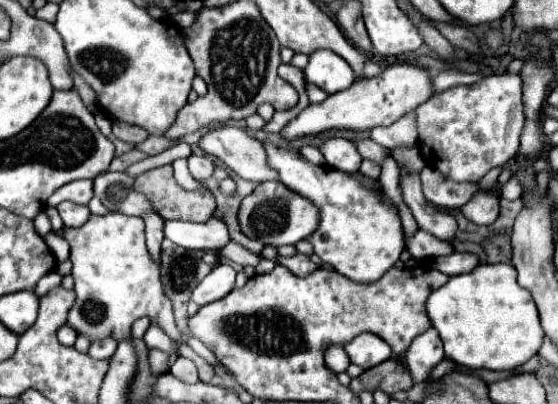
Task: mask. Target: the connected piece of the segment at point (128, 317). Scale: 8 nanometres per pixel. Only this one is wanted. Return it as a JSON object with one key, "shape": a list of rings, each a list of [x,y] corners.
{"shape":[[[111,212],[105,216],[91,216],[79,228],[65,228],[63,236],[71,244],[69,260],[73,262],[71,274],[75,278],[75,296],[77,296],[67,314],[67,326],[71,326],[77,334],[87,336],[91,342],[107,338],[107,336],[119,342],[131,336],[131,326],[137,318],[147,316],[147,318],[155,318],[173,340],[184,341],[183,334],[175,326],[171,302],[163,294],[163,284],[159,278],[159,264],[151,258],[145,246],[145,224],[139,216],[125,216],[119,212]]]}

